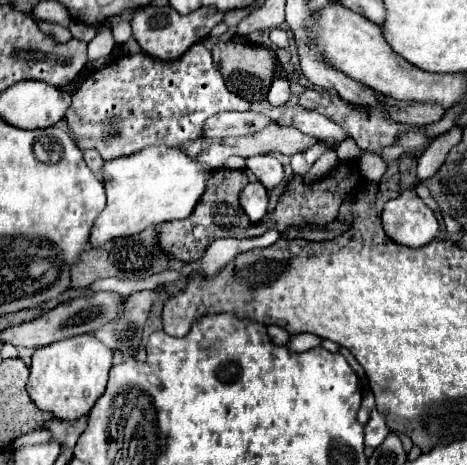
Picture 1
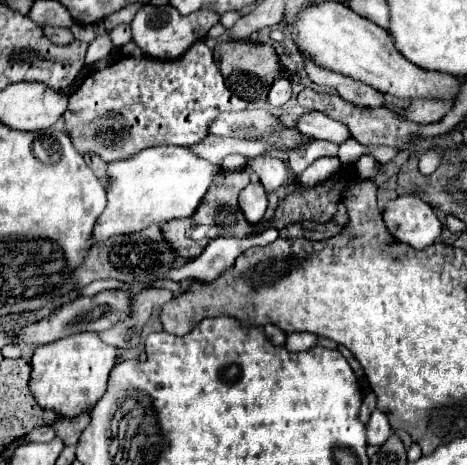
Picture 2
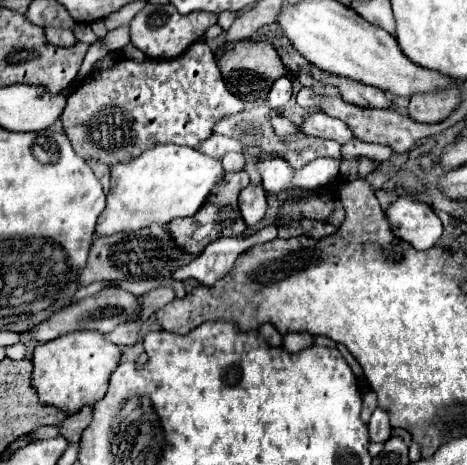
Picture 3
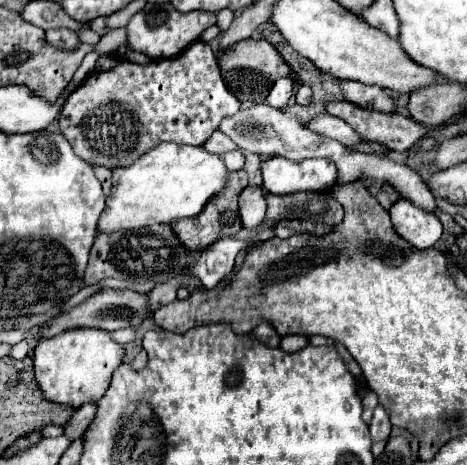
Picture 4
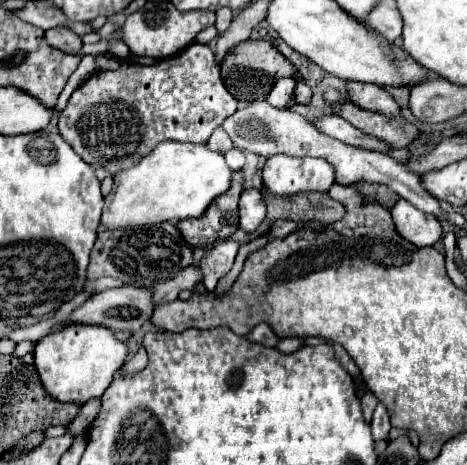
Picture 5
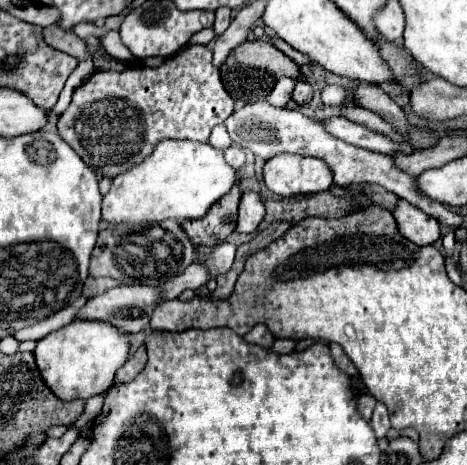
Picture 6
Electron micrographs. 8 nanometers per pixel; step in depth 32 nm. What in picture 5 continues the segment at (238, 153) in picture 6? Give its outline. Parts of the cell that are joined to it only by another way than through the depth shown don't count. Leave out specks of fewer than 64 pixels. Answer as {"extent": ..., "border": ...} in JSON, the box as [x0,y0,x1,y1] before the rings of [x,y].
{"extent":[224,148,244,170],"border":[[[232,148],[232,150],[228,150],[228,152],[224,152],[224,158],[226,158],[226,164],[230,166],[230,168],[234,168],[234,170],[242,170],[242,166],[244,166],[244,152],[240,150],[240,148]]]}

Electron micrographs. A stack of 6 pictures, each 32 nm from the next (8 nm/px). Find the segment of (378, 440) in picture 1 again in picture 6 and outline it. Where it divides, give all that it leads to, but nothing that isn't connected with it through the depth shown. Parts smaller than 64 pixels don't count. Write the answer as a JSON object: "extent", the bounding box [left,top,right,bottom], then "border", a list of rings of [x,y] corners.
{"extent":[370,402,390,438],"border":[[[382,402],[376,404],[372,420],[370,420],[370,426],[376,432],[376,438],[384,438],[386,436],[388,428],[390,428],[390,420],[388,420],[388,410],[386,410],[386,406]]]}

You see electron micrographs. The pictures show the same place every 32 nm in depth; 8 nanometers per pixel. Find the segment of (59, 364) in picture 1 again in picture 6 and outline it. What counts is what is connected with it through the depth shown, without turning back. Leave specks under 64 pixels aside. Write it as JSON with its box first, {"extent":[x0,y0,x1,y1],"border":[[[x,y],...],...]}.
{"extent":[34,318,128,400],"border":[[[76,318],[68,326],[50,332],[42,340],[38,340],[34,356],[44,382],[60,400],[88,400],[90,396],[102,394],[112,386],[116,370],[122,368],[128,360],[128,352],[128,332],[122,332],[104,320]]]}

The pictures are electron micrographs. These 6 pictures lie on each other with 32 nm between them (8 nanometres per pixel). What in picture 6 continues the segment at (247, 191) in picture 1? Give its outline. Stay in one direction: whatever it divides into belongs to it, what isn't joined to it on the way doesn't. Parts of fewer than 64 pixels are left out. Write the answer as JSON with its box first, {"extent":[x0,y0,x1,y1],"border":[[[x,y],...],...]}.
{"extent":[236,192,264,234],"border":[[[246,192],[240,200],[240,210],[238,210],[238,222],[236,222],[236,232],[250,234],[258,228],[258,224],[264,218],[264,204],[256,192]]]}

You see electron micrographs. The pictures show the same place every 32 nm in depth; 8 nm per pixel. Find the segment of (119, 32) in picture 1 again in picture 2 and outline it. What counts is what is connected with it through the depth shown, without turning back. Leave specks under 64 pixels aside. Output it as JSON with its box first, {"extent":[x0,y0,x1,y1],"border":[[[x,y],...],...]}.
{"extent":[109,25,132,47],"border":[[[119,25],[109,32],[113,47],[122,47],[132,39],[129,25]]]}

